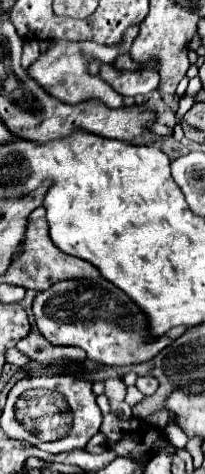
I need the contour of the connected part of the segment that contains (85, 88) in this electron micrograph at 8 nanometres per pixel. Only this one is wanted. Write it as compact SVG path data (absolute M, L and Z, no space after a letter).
M132 26L124 32L122 36L122 44L118 46L98 46L92 42L68 42L68 40L52 40L48 44L48 50L42 52L38 56L38 60L34 64L30 64L30 68L26 70L26 74L38 82L50 96L66 102L66 104L78 104L82 100L88 98L100 98L106 106L110 108L120 108L122 106L122 98L118 92L114 92L114 88L110 84L106 84L100 76L92 76L88 72L88 64L92 58L98 58L102 62L112 62L118 54L128 52L130 42L134 40L134 36L138 34L138 26Z

